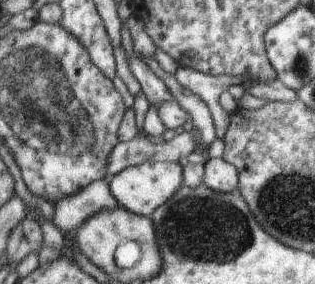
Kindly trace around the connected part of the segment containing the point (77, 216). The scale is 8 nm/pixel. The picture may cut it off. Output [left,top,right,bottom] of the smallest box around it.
[53,180,120,232]

